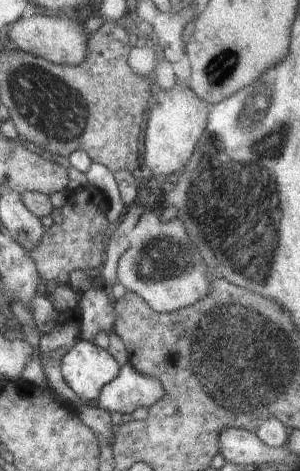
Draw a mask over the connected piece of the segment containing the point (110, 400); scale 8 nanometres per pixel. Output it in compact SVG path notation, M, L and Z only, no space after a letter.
M127 361L119 367L119 375L103 387L97 400L87 406L99 407L109 414L117 412L128 417L140 407L151 407L163 395L163 385L159 383L159 379L139 373Z

